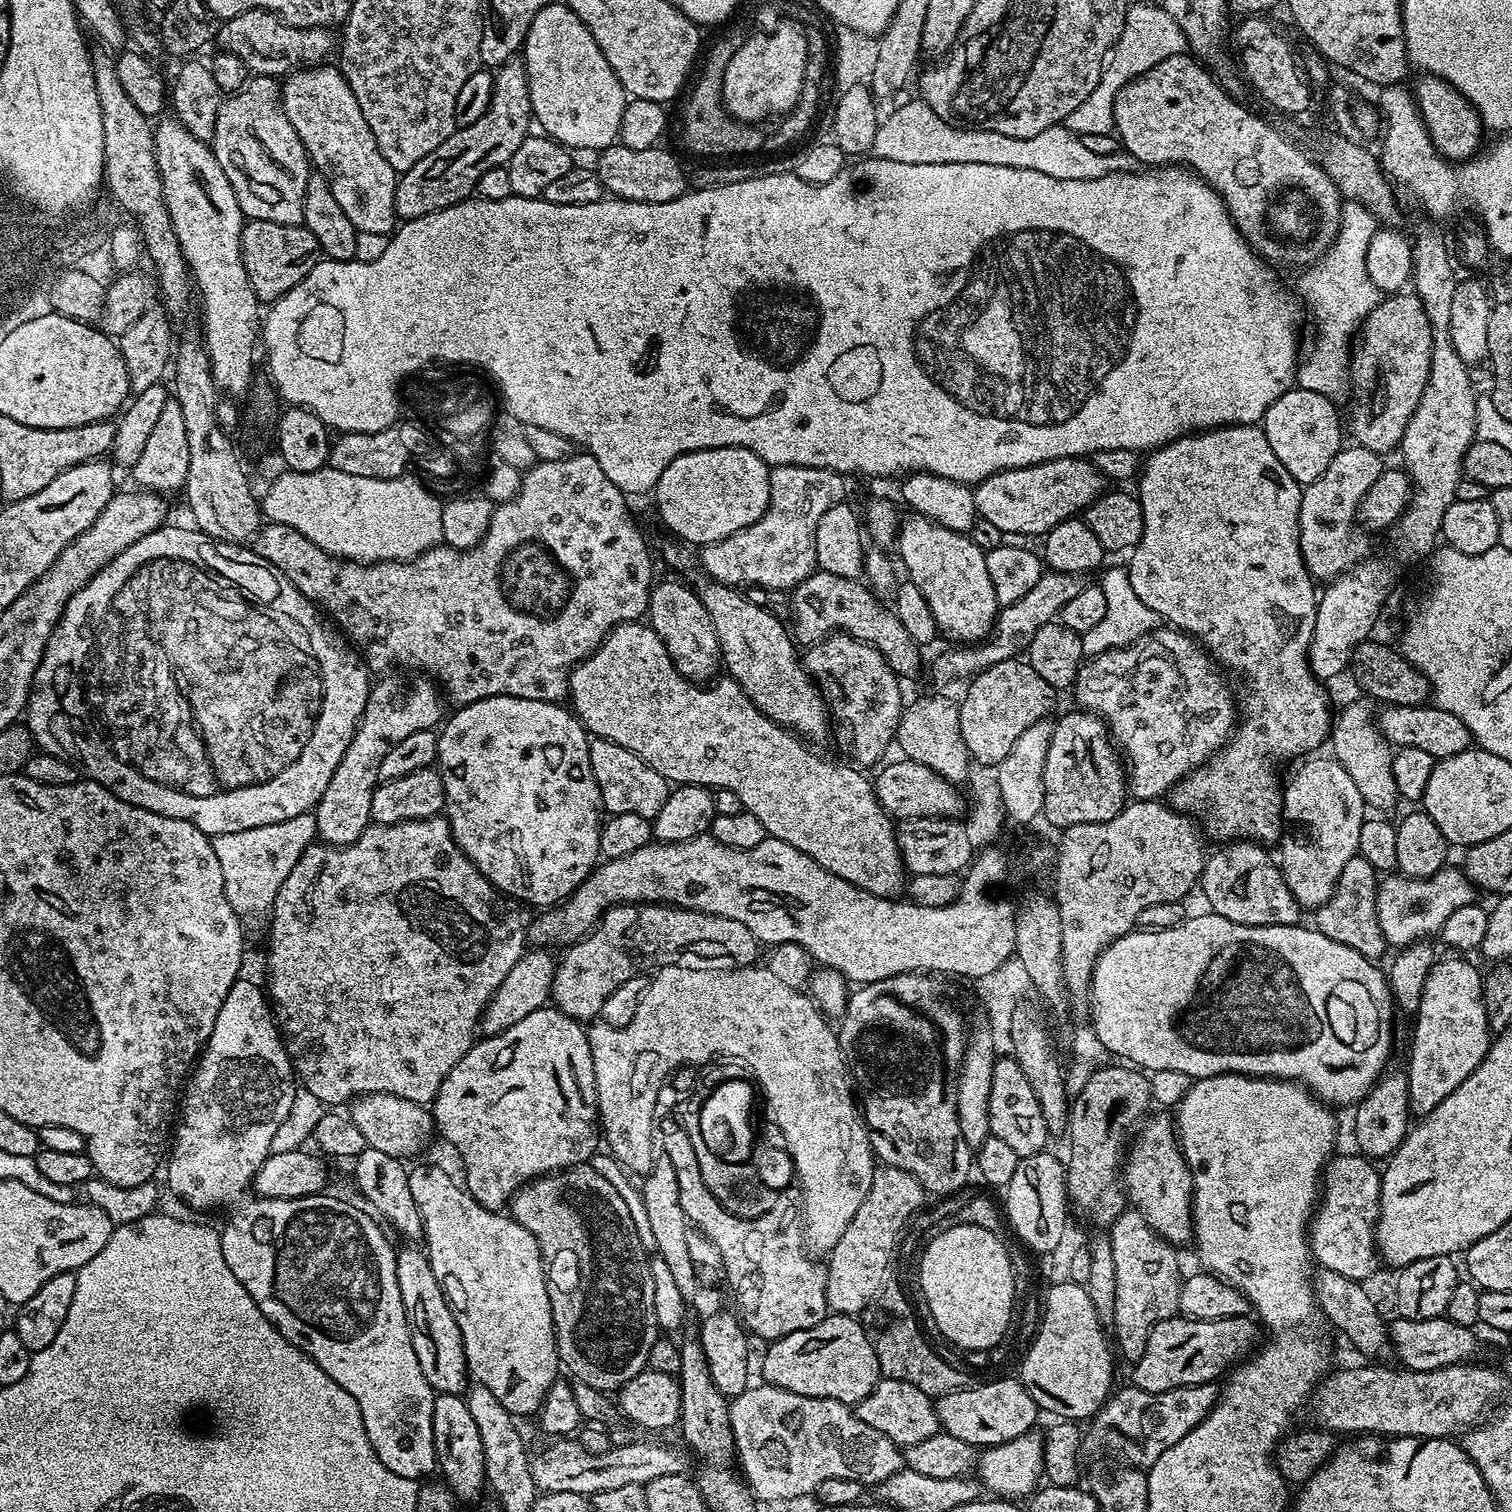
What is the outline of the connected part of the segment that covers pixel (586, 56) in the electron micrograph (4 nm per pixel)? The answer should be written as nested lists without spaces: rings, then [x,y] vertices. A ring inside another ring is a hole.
[[[549,2],[545,8],[538,10],[524,39],[522,61],[528,74],[532,114],[535,123],[544,127],[541,128],[543,135],[551,136],[569,150],[603,150],[619,141],[622,110],[626,103],[624,87],[618,82],[610,62],[606,62],[602,50],[598,50],[598,42],[594,42],[590,30],[570,11],[567,3]]]

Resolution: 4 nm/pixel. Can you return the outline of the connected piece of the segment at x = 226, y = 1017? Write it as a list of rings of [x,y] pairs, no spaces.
[[[247,978],[236,980],[230,994],[226,994],[226,1002],[222,1004],[222,1010],[218,1010],[218,1018],[214,1022],[214,1030],[208,1039],[206,1051],[203,1053],[198,1067],[191,1073],[190,1083],[183,1093],[182,1115],[179,1117],[178,1127],[174,1132],[174,1147],[171,1149],[170,1159],[166,1164],[168,1184],[176,1192],[192,1192],[192,1196],[200,1208],[206,1207],[207,1204],[237,1203],[232,1217],[228,1220],[228,1225],[220,1232],[222,1258],[226,1258],[226,1266],[230,1266],[230,1274],[234,1274],[234,1278],[238,1278],[238,1282],[242,1282],[242,1286],[246,1286],[250,1298],[254,1298],[254,1302],[258,1302],[258,1310],[262,1310],[265,1318],[274,1324],[290,1343],[298,1346],[298,1350],[305,1352],[322,1370],[326,1370],[326,1374],[330,1374],[330,1378],[334,1378],[334,1382],[338,1382],[338,1386],[342,1386],[342,1390],[346,1390],[346,1394],[350,1394],[350,1398],[354,1398],[354,1402],[358,1402],[358,1410],[362,1410],[362,1422],[366,1426],[366,1438],[370,1442],[374,1454],[378,1454],[382,1466],[386,1466],[386,1470],[390,1470],[402,1478],[419,1481],[421,1478],[431,1477],[428,1475],[431,1472],[435,1473],[438,1468],[436,1447],[434,1446],[434,1426],[432,1425],[437,1393],[433,1392],[430,1382],[426,1382],[426,1378],[422,1374],[422,1366],[418,1366],[418,1354],[414,1354],[412,1329],[406,1322],[406,1310],[402,1306],[402,1293],[398,1290],[397,1251],[384,1237],[385,1229],[379,1223],[376,1225],[371,1220],[373,1217],[363,1207],[361,1207],[362,1209],[355,1208],[354,1205],[347,1204],[346,1201],[339,1200],[336,1196],[328,1196],[329,1194],[303,1196],[302,1198],[266,1198],[262,1196],[251,1198],[252,1200],[240,1200],[244,1196],[244,1191],[247,1188],[249,1191],[253,1187],[256,1171],[271,1153],[271,1139],[277,1134],[278,1126],[281,1126],[283,1120],[290,1114],[297,1089],[298,1084],[294,1079],[292,1059],[288,1057],[288,1051],[284,1048],[282,1033],[274,1019],[274,1008],[265,989],[261,985],[259,988],[254,981],[247,980]]]

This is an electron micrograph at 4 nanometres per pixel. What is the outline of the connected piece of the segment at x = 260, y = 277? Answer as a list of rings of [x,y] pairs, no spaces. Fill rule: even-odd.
[[[248,220],[240,235],[240,257],[256,297],[261,302],[271,302],[301,284],[312,267],[321,263],[322,253],[318,238],[314,238],[314,234],[303,223],[279,224]]]

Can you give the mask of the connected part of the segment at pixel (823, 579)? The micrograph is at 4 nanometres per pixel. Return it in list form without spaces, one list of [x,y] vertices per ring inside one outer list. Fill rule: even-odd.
[[[817,570],[791,589],[790,596],[792,596],[790,632],[797,645],[811,646],[839,630],[874,645],[888,659],[888,664],[897,674],[919,670],[921,645],[916,644],[914,638],[910,638],[910,633],[902,627],[902,622],[898,622],[896,613],[891,607],[883,608],[876,601],[879,599],[867,583]]]

